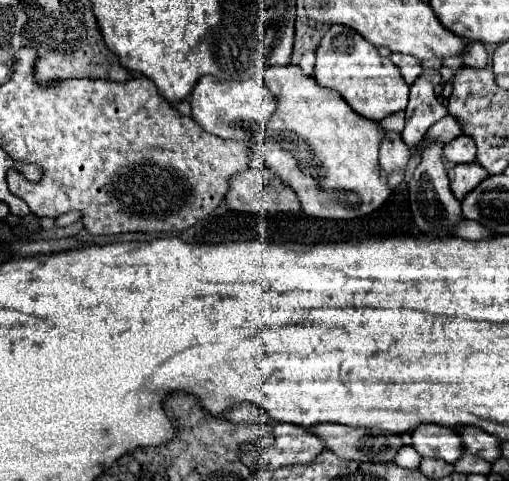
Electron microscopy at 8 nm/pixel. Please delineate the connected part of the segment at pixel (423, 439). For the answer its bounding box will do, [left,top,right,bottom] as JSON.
[413,424,463,464]

